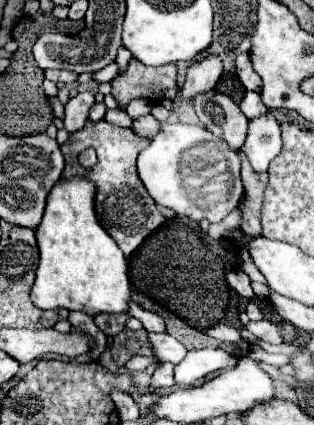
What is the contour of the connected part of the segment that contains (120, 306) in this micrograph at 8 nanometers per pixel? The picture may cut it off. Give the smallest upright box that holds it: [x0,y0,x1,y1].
[31,178,129,316]

